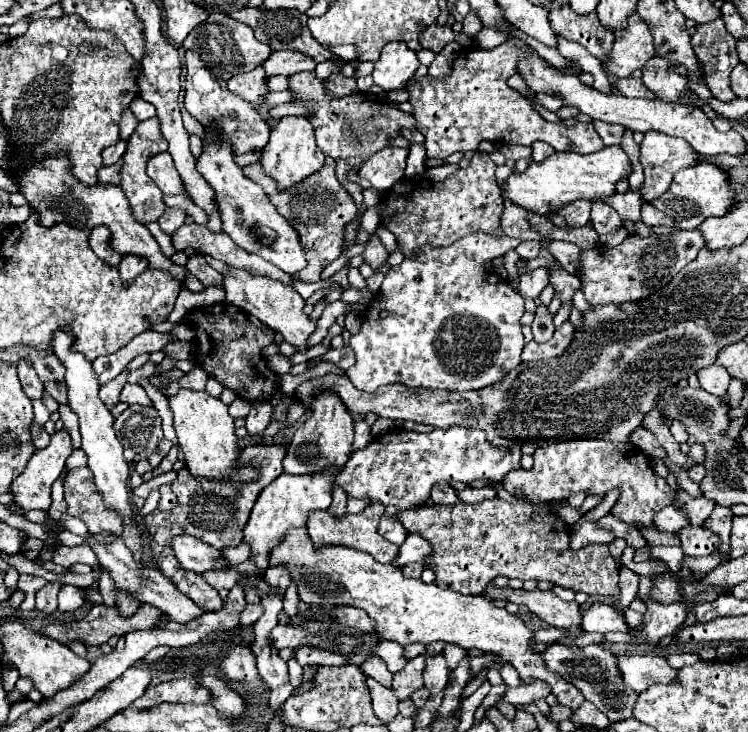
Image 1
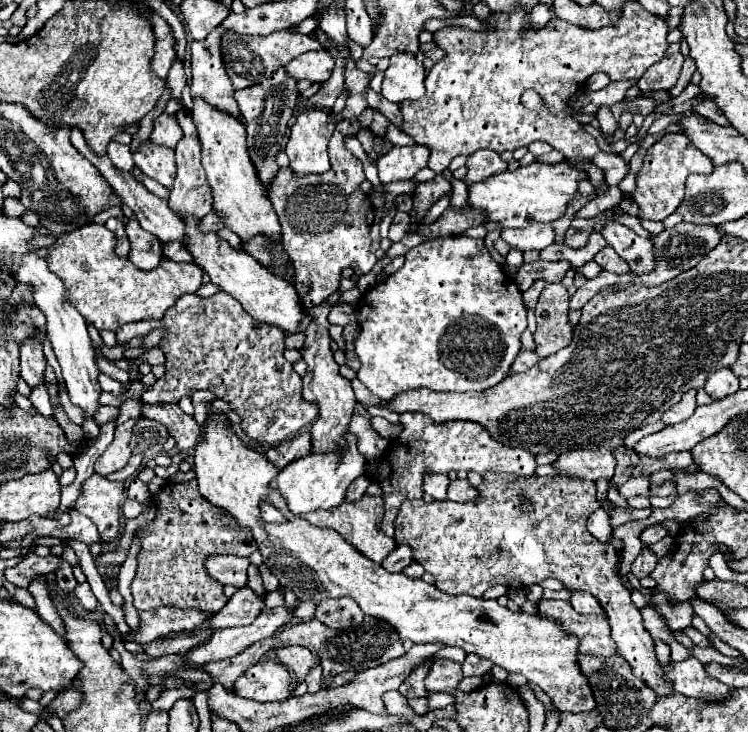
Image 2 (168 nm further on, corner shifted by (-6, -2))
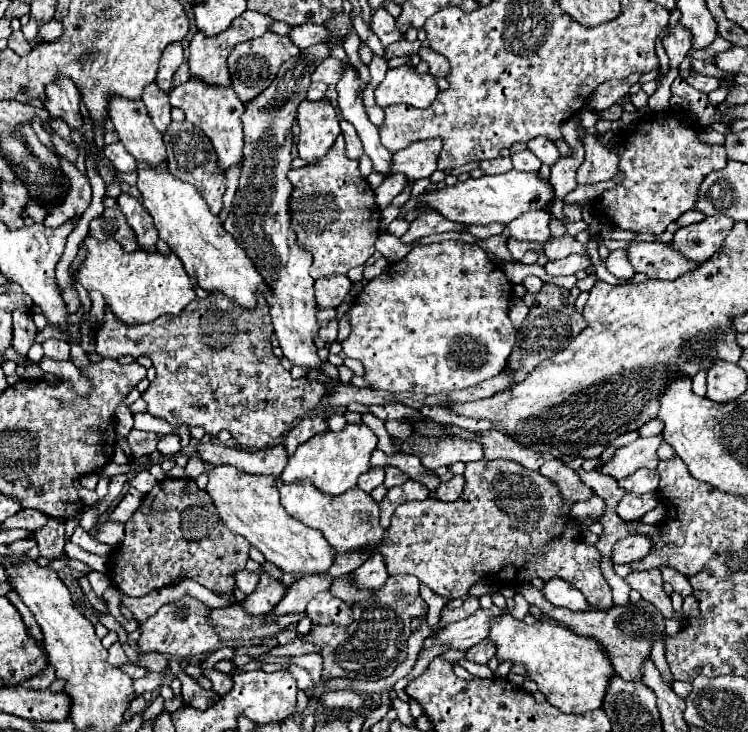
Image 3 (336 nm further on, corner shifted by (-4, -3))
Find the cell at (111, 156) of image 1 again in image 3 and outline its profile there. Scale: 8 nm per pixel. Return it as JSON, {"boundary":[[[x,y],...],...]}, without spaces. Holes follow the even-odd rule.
{"boundary":[[[122,143],[106,145],[102,151],[104,151],[106,159],[114,165],[116,171],[126,171],[126,173],[130,173],[130,171],[136,169],[136,159],[134,159],[126,149],[124,149]]]}

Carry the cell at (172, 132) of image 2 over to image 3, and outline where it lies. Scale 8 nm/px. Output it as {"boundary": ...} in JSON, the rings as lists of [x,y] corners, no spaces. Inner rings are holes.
{"boundary":[[[152,83],[152,85],[148,85],[144,89],[142,101],[148,107],[150,119],[156,125],[156,129],[160,133],[164,133],[168,129],[168,123],[172,123],[170,121],[170,109],[172,109],[172,105],[168,103],[168,95],[164,91],[160,91],[160,87],[156,83]]]}

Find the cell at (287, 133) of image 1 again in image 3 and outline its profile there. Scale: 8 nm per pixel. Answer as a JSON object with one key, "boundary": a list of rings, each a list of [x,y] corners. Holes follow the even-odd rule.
{"boundary":[[[326,99],[302,101],[298,107],[298,123],[298,155],[308,165],[316,165],[340,133],[336,111]]]}

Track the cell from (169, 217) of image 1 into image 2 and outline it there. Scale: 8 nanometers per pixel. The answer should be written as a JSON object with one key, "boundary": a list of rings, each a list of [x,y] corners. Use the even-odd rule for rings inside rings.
{"boundary":[[[198,134],[182,136],[174,148],[176,152],[176,178],[170,190],[168,204],[178,216],[204,218],[212,208],[212,190],[206,182],[202,168],[202,146]]]}

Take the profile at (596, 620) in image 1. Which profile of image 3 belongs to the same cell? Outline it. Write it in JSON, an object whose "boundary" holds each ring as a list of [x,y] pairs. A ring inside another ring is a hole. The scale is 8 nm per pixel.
{"boundary":[[[560,577],[550,579],[542,591],[548,597],[548,601],[558,607],[566,607],[570,611],[588,611],[590,609],[586,597],[576,587],[572,587],[570,583],[566,583]]]}

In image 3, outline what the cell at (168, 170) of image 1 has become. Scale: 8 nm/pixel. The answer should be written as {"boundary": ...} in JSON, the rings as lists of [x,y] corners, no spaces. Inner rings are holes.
{"boundary":[[[112,99],[108,113],[116,127],[120,143],[130,155],[142,163],[148,163],[150,167],[166,163],[166,145],[162,141],[162,133],[152,125],[142,101]]]}

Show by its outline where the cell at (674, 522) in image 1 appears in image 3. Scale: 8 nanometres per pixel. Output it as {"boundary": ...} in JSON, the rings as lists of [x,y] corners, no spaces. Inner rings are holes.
{"boundary":[[[630,535],[616,543],[612,561],[614,563],[632,563],[636,559],[642,559],[652,551],[652,539],[646,535]]]}

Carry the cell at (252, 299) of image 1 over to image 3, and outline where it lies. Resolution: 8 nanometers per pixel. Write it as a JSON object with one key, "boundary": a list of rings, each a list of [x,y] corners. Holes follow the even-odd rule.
{"boundary":[[[138,163],[138,189],[144,195],[144,207],[152,215],[160,239],[164,239],[168,247],[180,257],[186,273],[196,279],[202,289],[208,293],[226,295],[250,311],[256,309],[258,297],[272,295],[272,289],[254,269],[250,257],[244,255],[244,249],[236,245],[230,233],[226,233],[218,217],[208,211],[208,205],[196,187],[172,177],[166,167],[152,171],[150,167],[144,167],[144,163]]]}

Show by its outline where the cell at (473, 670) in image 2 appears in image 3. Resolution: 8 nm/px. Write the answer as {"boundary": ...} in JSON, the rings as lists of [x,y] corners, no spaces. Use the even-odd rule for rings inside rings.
{"boundary":[[[480,641],[476,647],[470,647],[466,651],[466,659],[480,663],[480,665],[488,665],[488,661],[494,657],[494,653],[496,653],[496,647],[492,647],[492,643]]]}

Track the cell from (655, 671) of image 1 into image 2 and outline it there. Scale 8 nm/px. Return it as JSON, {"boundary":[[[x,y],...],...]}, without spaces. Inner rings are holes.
{"boundary":[[[688,658],[684,662],[672,662],[664,666],[664,674],[672,680],[674,692],[688,698],[704,698],[704,700],[720,700],[730,694],[732,686],[722,684],[716,678],[710,678],[704,672],[704,666],[696,658]]]}

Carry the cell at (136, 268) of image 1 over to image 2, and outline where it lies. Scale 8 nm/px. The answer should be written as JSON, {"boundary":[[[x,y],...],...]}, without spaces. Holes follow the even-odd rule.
{"boundary":[[[134,216],[126,224],[126,234],[132,244],[130,262],[140,270],[156,268],[162,260],[162,242],[158,242],[158,238],[154,238],[150,232],[142,230]]]}

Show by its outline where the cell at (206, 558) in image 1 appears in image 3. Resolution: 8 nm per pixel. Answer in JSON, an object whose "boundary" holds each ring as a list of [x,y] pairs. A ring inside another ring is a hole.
{"boundary":[[[242,569],[242,571],[234,571],[232,577],[234,577],[234,581],[236,581],[236,587],[242,589],[244,593],[252,591],[252,589],[256,587],[256,583],[258,583],[258,577],[256,577],[254,573],[248,573],[246,569]]]}

